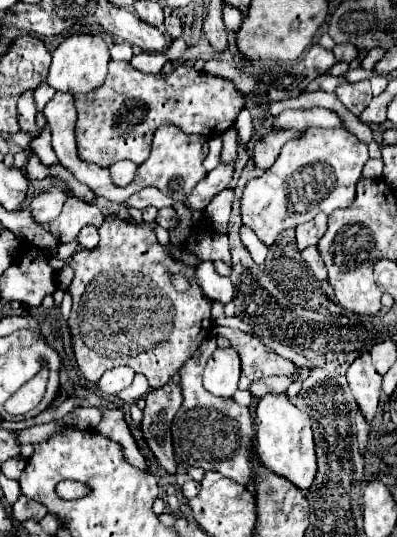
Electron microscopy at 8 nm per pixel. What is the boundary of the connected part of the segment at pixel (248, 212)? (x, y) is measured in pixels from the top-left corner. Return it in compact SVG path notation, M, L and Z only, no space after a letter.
M309 128L299 140L285 144L273 168L247 182L241 196L243 226L249 226L263 244L271 246L283 230L309 222L319 212L331 214L337 208L347 208L353 202L355 184L367 160L367 146L351 132L343 128Z

